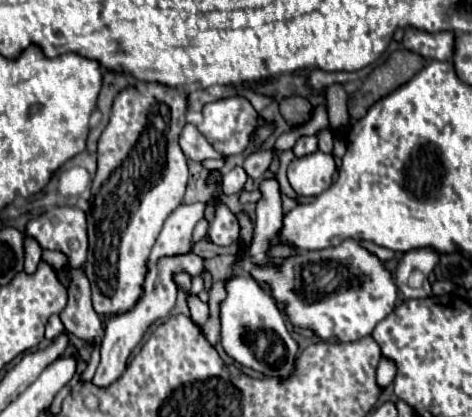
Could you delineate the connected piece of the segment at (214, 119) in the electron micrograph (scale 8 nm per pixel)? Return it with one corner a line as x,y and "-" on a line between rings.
229,97
207,103
203,107
203,121
197,129
215,147
215,151
231,157
245,151
251,143
257,119
257,111
245,97

